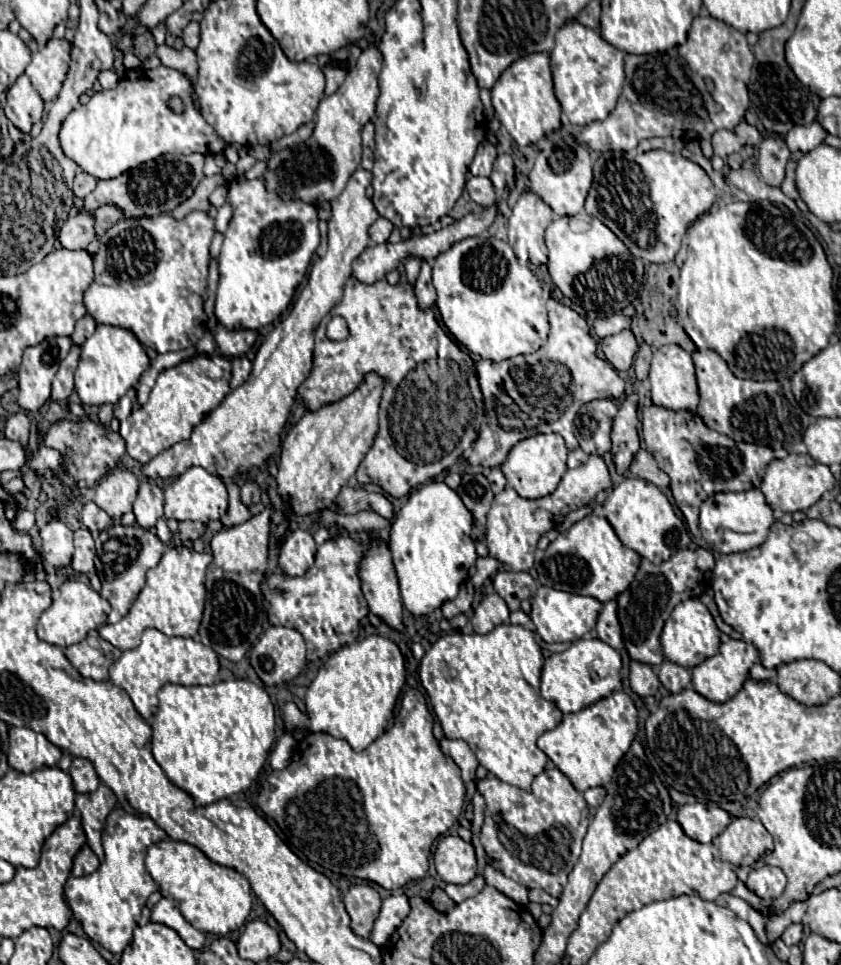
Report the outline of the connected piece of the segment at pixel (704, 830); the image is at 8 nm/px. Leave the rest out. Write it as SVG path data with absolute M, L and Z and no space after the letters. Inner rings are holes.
M697 801L678 809L678 823L686 835L700 843L712 843L730 822L730 815L712 801Z

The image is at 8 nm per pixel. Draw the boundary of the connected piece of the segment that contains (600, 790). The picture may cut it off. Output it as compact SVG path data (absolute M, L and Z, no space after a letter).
M594 787L594 789L586 789L586 791L584 791L584 799L586 799L586 803L588 803L590 807L598 807L598 805L602 803L604 795L606 795L604 787Z

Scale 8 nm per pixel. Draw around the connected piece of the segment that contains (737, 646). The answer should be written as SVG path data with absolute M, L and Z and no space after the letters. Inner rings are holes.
M730 639L720 645L720 651L714 657L702 661L700 665L696 665L692 669L692 685L702 697L706 697L714 703L724 703L724 701L732 699L742 689L742 685L750 673L750 667L756 661L758 661L758 649L752 643Z

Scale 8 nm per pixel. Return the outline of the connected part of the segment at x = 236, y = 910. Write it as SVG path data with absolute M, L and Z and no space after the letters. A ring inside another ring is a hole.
M174 839L158 841L154 843L154 847L148 849L146 869L158 883L162 895L172 897L178 903L184 919L200 931L214 935L228 935L240 929L250 913L252 891L248 879L236 869L210 861L194 845Z

